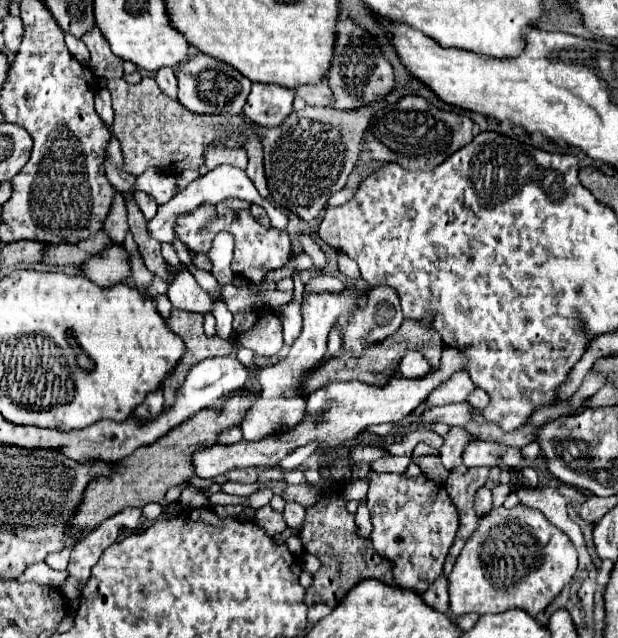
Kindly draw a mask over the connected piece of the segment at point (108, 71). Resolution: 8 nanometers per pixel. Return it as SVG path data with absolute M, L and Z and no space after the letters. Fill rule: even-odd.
M98 28L90 30L82 40L90 50L90 70L94 72L94 76L106 78L106 80L124 76L122 60L112 54L110 44L106 44L106 40L102 38Z

